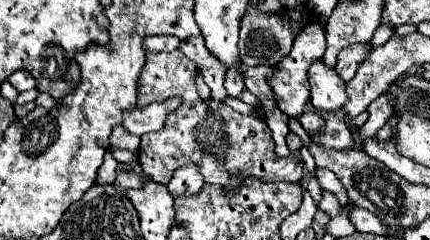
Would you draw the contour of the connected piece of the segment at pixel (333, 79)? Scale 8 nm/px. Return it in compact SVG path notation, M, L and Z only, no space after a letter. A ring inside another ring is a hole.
M316 61L310 67L310 85L312 85L312 105L322 111L342 109L348 101L346 83L334 73L334 69L326 67L324 61Z

